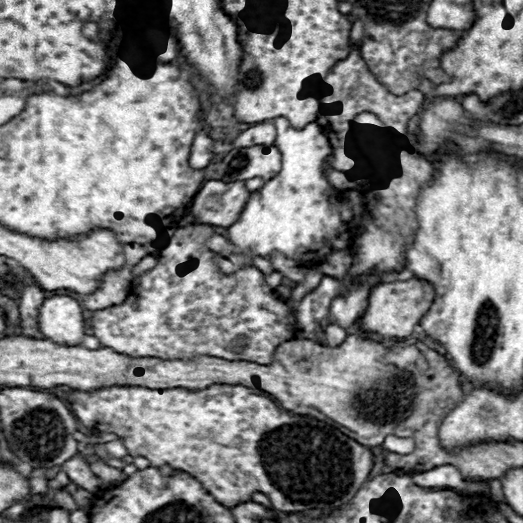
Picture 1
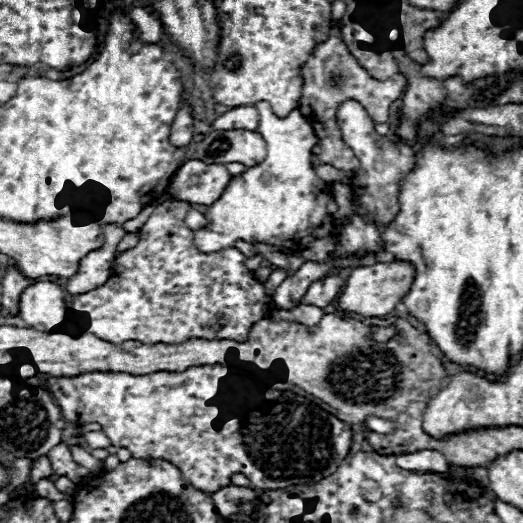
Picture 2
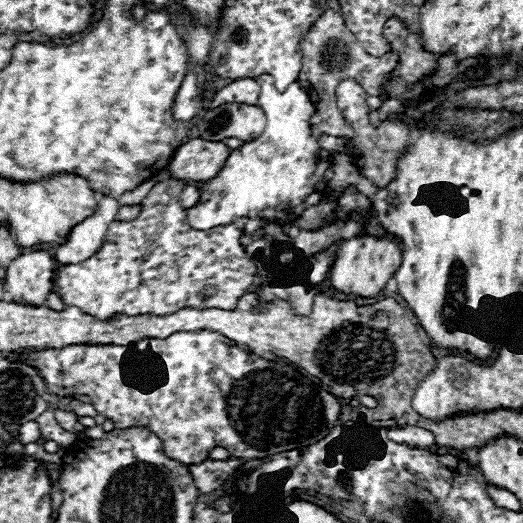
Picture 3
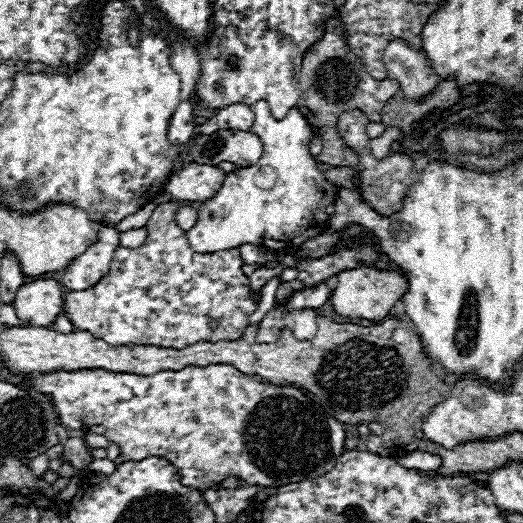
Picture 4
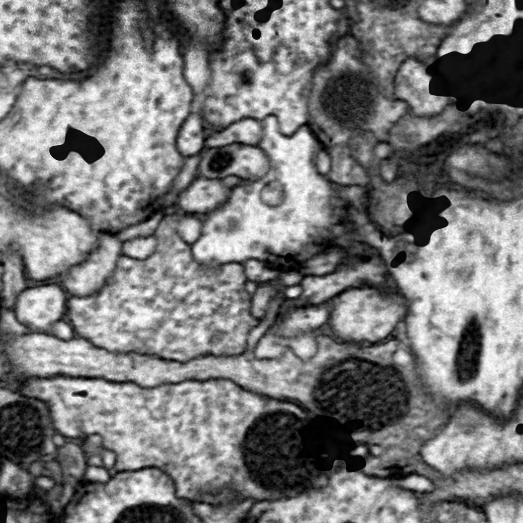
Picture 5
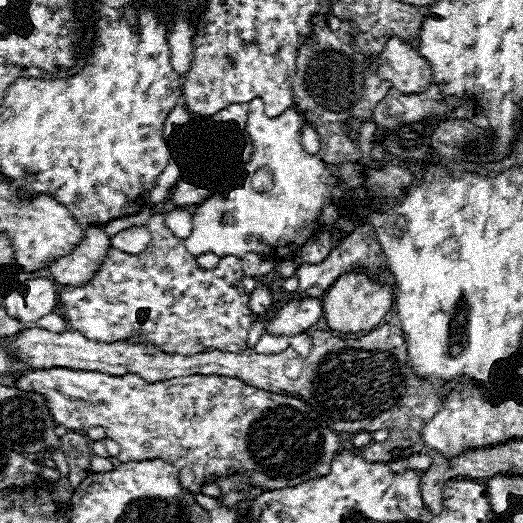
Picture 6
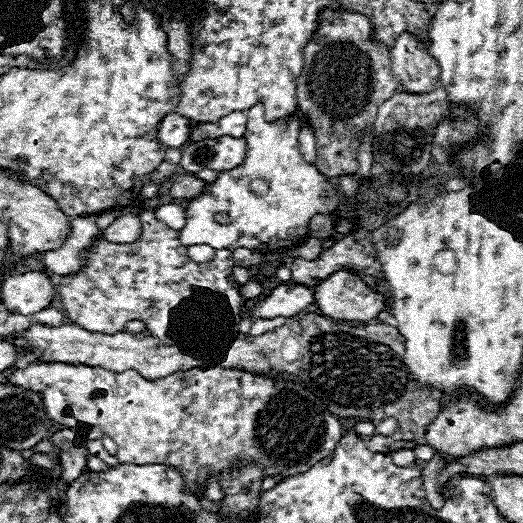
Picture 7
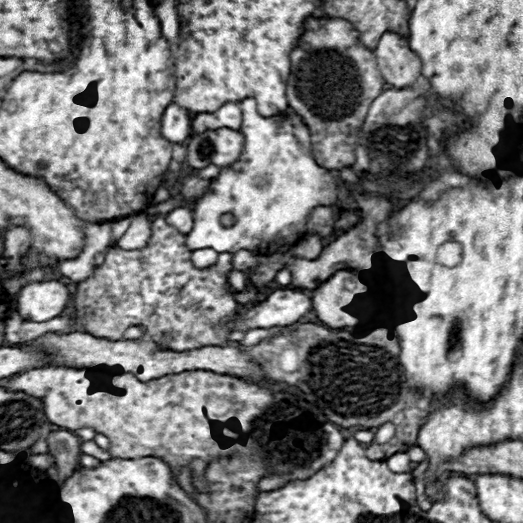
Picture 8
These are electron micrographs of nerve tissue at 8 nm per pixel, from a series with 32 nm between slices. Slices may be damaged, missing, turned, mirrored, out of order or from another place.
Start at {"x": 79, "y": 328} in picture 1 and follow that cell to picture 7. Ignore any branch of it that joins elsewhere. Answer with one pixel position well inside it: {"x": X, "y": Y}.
{"x": 25, "y": 294}

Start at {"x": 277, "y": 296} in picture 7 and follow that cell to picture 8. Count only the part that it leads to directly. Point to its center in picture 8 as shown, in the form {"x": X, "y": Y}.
{"x": 283, "y": 308}

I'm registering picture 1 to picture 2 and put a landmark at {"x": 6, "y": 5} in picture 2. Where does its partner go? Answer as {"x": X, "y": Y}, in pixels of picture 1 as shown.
{"x": 12, "y": 19}

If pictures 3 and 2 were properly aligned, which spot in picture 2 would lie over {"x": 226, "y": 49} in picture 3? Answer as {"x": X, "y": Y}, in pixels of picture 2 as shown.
{"x": 220, "y": 77}

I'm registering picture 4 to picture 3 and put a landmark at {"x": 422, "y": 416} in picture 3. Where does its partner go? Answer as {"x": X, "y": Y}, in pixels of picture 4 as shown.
{"x": 432, "y": 439}

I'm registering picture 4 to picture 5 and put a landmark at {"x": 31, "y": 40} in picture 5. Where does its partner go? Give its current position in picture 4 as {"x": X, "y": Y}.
{"x": 16, "y": 35}

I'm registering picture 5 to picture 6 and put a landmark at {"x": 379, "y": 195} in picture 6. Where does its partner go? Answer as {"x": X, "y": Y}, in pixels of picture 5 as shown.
{"x": 387, "y": 220}

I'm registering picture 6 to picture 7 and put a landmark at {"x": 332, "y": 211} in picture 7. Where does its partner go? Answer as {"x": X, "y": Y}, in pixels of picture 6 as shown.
{"x": 337, "y": 200}

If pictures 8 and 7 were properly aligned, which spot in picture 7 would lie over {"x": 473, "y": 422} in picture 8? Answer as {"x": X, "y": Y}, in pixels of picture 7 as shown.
{"x": 485, "y": 427}

